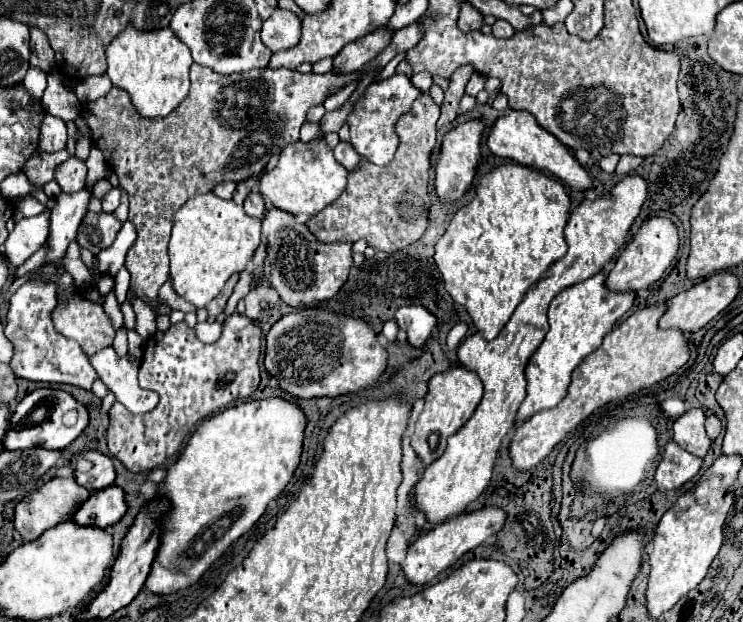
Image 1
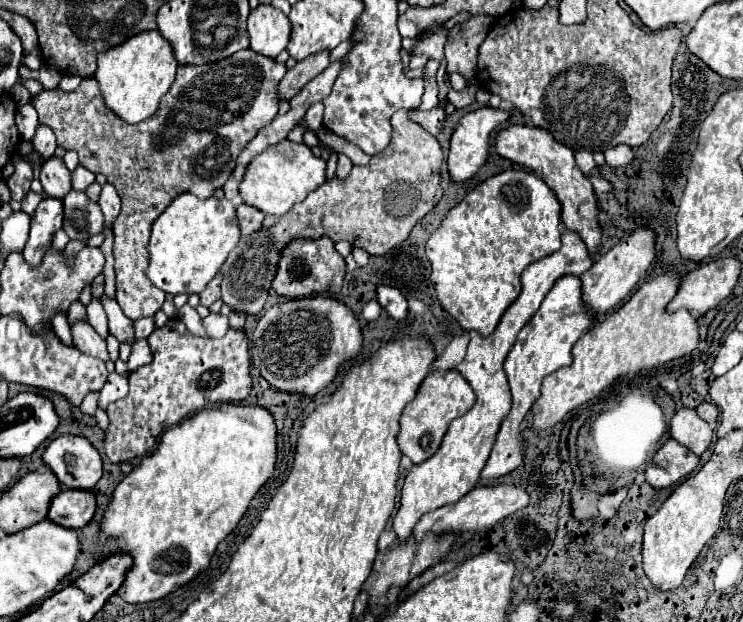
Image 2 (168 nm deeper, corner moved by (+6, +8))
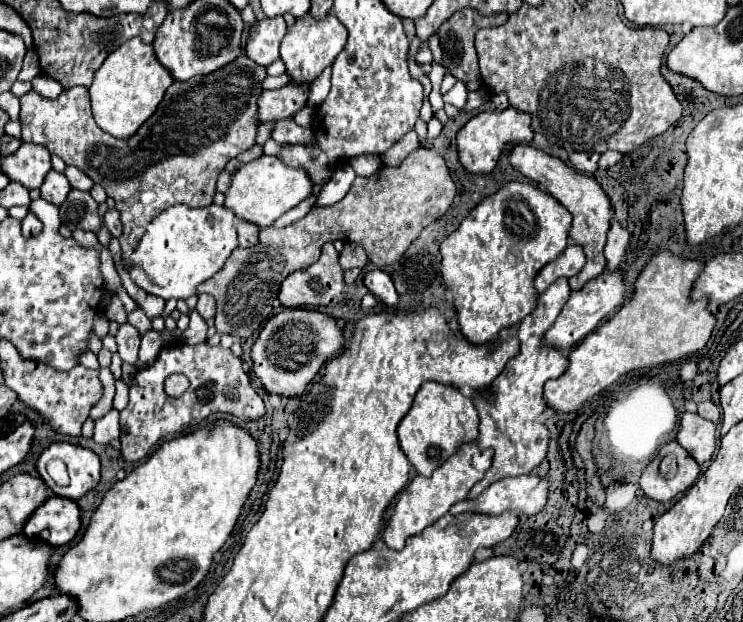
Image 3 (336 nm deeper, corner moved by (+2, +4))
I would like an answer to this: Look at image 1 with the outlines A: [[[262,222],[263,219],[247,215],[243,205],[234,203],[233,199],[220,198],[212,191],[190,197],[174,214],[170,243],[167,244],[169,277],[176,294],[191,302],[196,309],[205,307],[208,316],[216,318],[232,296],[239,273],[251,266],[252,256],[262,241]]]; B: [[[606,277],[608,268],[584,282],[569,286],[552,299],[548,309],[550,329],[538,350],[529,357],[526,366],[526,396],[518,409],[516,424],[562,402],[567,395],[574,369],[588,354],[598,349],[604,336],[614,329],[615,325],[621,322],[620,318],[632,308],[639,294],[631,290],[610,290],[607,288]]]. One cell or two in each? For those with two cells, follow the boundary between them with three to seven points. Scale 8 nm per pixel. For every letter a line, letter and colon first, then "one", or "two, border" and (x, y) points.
A: two, border (238, 273), (234, 273), (225, 282), (221, 290), (205, 307)
B: one

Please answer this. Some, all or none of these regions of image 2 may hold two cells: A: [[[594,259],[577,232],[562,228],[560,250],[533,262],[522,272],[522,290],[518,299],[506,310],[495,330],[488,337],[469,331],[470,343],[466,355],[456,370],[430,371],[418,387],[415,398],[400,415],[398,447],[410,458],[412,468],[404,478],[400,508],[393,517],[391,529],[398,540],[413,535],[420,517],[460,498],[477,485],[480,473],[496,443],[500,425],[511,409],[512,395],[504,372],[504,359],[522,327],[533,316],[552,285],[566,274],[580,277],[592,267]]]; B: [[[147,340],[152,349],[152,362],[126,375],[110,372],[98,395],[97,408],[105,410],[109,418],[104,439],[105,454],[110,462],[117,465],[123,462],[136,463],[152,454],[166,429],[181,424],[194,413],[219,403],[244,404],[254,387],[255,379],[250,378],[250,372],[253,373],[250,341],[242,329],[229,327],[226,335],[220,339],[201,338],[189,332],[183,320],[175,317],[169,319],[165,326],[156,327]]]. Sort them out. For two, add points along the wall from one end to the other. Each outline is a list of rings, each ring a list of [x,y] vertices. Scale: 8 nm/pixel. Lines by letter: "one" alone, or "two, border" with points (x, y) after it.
A: two, border (457, 368), (470, 386), (475, 401), (447, 427), (439, 448), (424, 461), (413, 465)
B: two, border (129, 373), (127, 375), (127, 393), (122, 398), (110, 403), (106, 410)

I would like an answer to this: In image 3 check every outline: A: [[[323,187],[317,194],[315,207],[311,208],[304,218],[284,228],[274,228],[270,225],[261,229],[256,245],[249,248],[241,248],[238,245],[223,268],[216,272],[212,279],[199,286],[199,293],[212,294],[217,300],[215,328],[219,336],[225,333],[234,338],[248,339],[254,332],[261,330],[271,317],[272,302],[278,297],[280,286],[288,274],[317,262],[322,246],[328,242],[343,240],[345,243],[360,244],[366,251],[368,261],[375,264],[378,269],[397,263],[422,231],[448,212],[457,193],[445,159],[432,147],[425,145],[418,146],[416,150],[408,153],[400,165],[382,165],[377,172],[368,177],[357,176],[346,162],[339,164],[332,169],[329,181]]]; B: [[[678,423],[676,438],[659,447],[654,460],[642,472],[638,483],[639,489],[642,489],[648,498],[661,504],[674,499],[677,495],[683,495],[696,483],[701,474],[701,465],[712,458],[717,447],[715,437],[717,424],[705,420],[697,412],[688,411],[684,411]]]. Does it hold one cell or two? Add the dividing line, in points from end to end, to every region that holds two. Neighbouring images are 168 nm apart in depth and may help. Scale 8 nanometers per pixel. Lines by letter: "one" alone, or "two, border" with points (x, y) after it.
A: two, border (356, 174), (347, 192), (335, 203), (315, 206)
B: two, border (674, 439), (688, 452), (701, 464)

